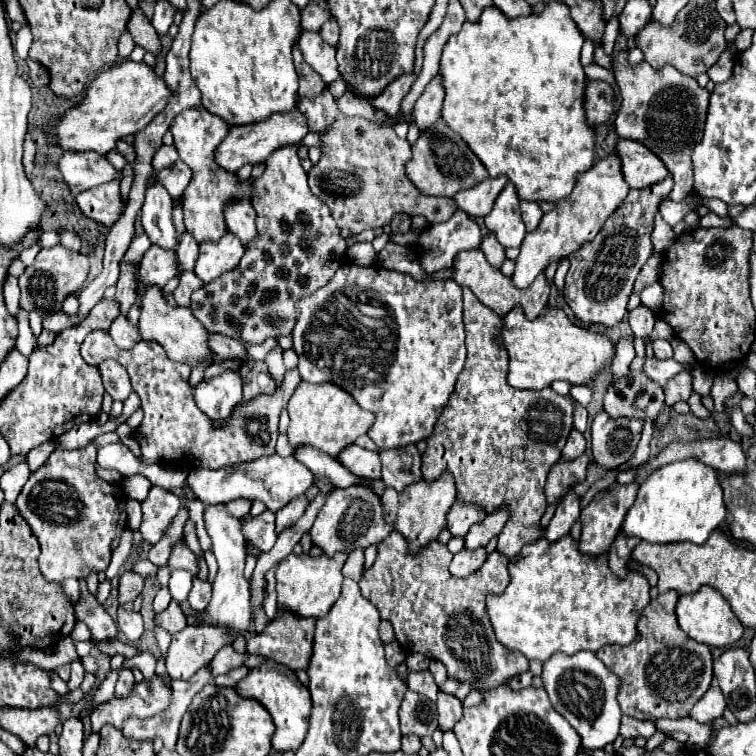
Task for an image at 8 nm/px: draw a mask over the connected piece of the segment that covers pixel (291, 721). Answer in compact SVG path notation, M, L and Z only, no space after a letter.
M257 666L249 672L249 676L245 676L237 684L237 690L245 698L255 698L255 700L263 702L263 706L273 716L273 722L277 728L273 734L273 742L271 742L273 750L287 752L287 750L297 750L301 746L301 742L305 740L307 730L309 730L309 716L311 716L311 708L313 708L313 700L311 700L307 686L297 684L293 678L289 678L287 674L281 674L273 668Z

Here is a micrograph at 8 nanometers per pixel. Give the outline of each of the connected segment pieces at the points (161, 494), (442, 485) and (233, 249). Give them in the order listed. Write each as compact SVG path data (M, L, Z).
M153 486L149 496L141 504L143 504L143 522L139 532L149 544L155 544L161 540L165 528L179 512L181 502L173 492L161 486Z
M445 472L443 476L439 476L437 480L431 480L431 482L421 478L419 482L409 484L403 492L385 488L381 502L387 510L387 516L395 522L395 530L399 530L401 534L407 534L409 546L415 552L417 548L425 546L429 540L437 540L439 532L443 530L443 526L447 522L447 512L449 512L451 504L455 502L455 498L457 498L457 488L455 488L453 474Z
M225 234L219 242L203 242L199 244L199 258L195 264L195 274L207 284L217 280L221 274L231 272L239 266L245 248L235 238L235 234Z

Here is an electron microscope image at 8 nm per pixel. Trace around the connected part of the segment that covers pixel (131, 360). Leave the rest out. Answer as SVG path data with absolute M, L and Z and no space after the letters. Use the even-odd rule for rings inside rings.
M94 330L81 344L81 354L91 365L98 366L108 358L117 360L131 378L133 390L141 396L141 410L145 412L143 422L133 432L133 438L139 442L141 464L177 464L185 466L185 470L197 468L223 468L237 466L245 460L259 458L263 454L275 452L277 440L277 422L281 410L287 406L299 378L297 368L287 370L281 386L273 394L259 394L249 402L241 402L229 422L221 428L199 410L193 398L193 388L189 384L191 366L185 362L175 362L167 356L163 346L155 340L141 340L131 350L119 350L107 332ZM259 420L261 428L255 434L249 434L249 422Z

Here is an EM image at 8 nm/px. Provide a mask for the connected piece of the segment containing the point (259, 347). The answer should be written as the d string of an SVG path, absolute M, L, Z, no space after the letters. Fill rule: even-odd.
M267 338L267 340L261 342L261 344L249 344L249 342L245 342L243 346L245 346L245 350L247 350L247 354L249 354L251 358L263 360L265 354L267 354L267 350L271 350L271 346L275 346L275 338Z

